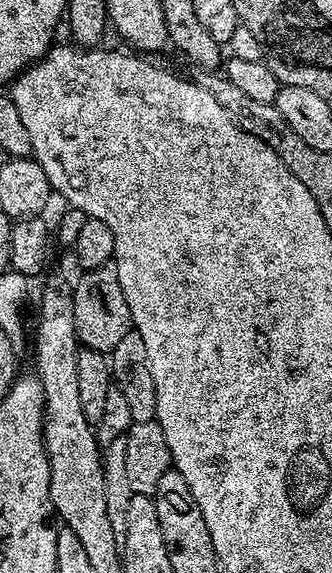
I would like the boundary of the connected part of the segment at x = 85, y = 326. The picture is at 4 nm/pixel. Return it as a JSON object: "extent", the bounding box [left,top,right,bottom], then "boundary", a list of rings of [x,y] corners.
{"extent":[71,264,133,352],"boundary":[[[113,264],[83,270],[76,277],[71,292],[73,316],[78,341],[90,350],[109,352],[133,329],[129,304],[125,304],[125,292],[121,292],[121,280],[117,280],[117,268]]]}

